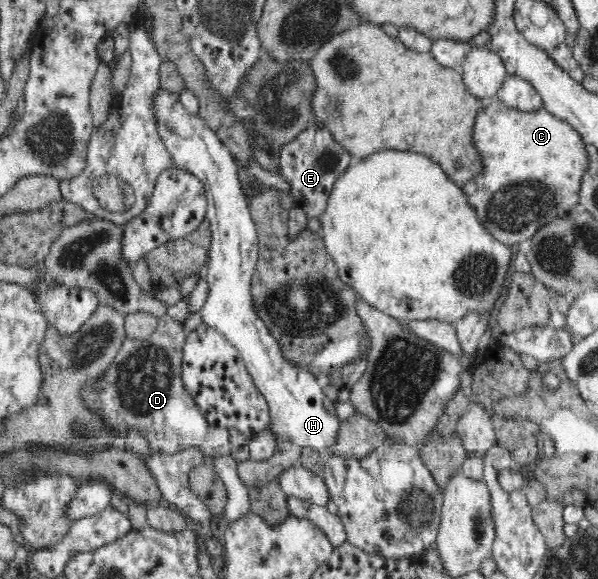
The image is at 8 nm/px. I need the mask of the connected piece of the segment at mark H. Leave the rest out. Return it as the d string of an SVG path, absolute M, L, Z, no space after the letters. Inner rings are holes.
M160 89L153 98L155 104L155 118L159 135L164 141L168 152L171 154L174 167L186 169L195 177L202 180L207 200L206 218L210 222L212 240L209 249L208 272L206 275L209 293L199 314L204 318L208 326L220 330L220 332L238 349L238 353L248 369L258 391L265 397L269 404L270 423L268 429L279 442L290 442L292 446L299 449L311 447L316 450L326 450L337 442L341 422L337 418L337 410L332 400L324 395L322 388L318 385L316 377L306 368L298 364L292 364L286 356L282 355L282 348L269 328L262 323L262 319L254 311L254 303L250 292L250 282L254 268L257 268L259 256L259 242L257 228L251 219L249 204L246 201L240 176L238 175L238 164L236 158L229 152L224 142L198 115L188 112L176 93L170 93Z

